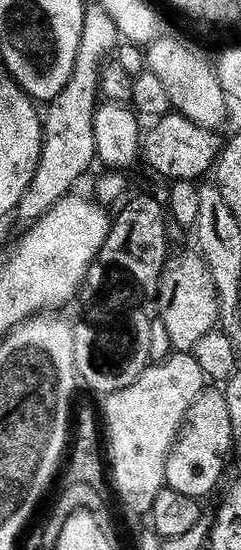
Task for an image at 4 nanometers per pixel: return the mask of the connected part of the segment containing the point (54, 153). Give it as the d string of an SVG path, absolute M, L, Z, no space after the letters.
M76 59L74 77L68 87L54 101L49 102L50 114L44 117L44 140L42 142L42 159L34 176L34 182L27 189L24 199L16 210L26 223L35 223L65 197L75 192L74 184L96 165L97 143L96 123L94 117L100 106L99 81L103 68L98 61L79 61Z

